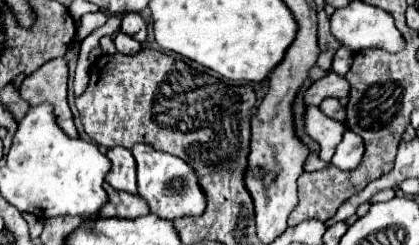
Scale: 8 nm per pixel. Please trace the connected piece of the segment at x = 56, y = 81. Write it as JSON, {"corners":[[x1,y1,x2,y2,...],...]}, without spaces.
{"corners":[[64,57,44,63,44,67,40,67,30,77,26,77,20,87,20,97,28,101,32,107,44,101,52,103,56,121,64,129,64,133,70,137,78,137,72,121,72,111,66,99,68,97,68,61]]}

